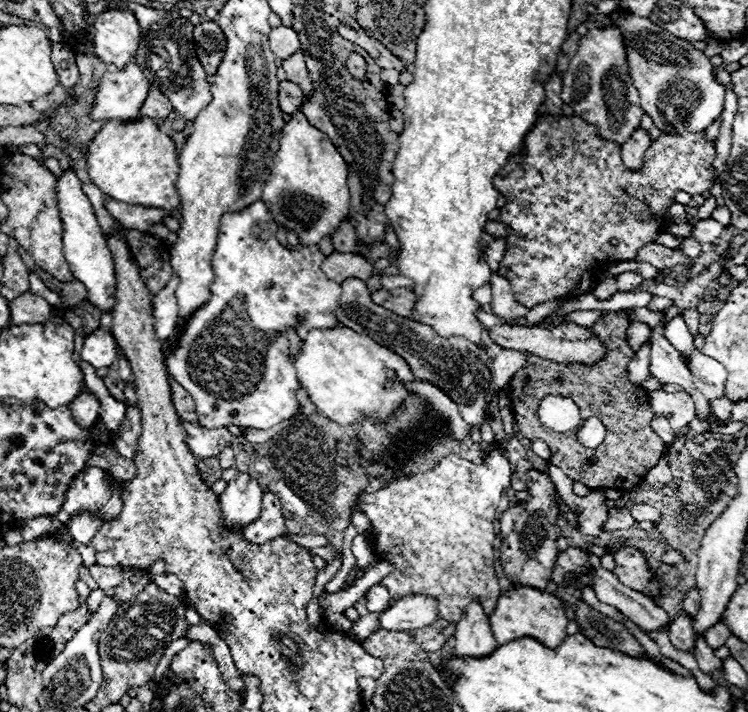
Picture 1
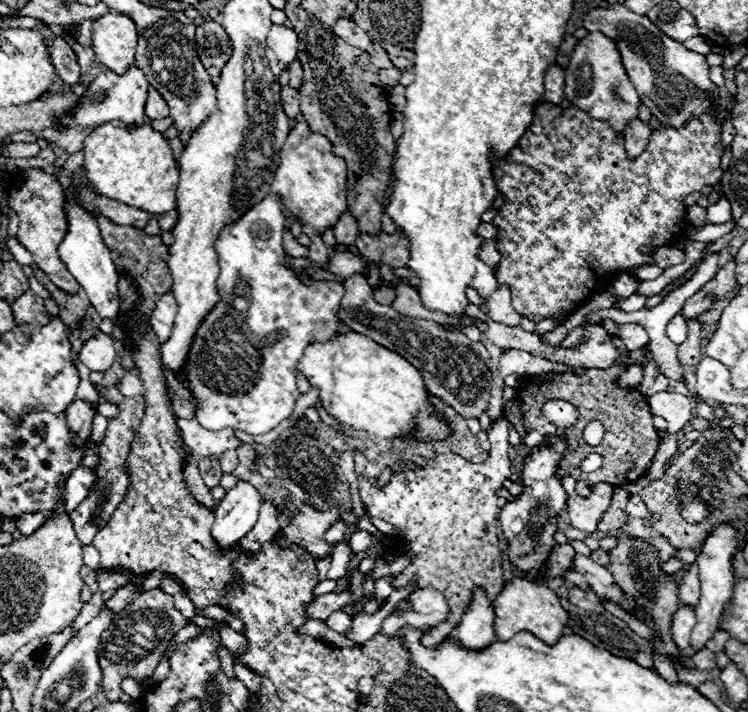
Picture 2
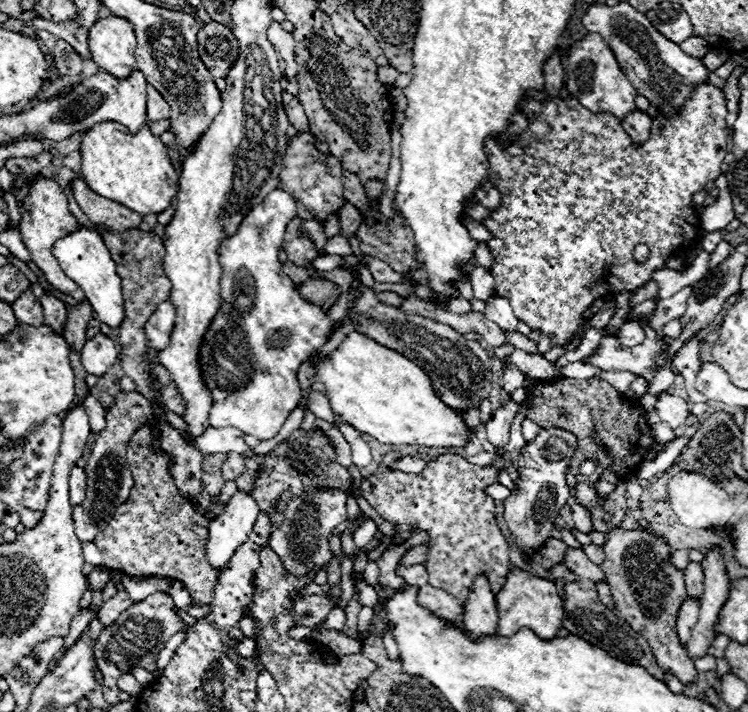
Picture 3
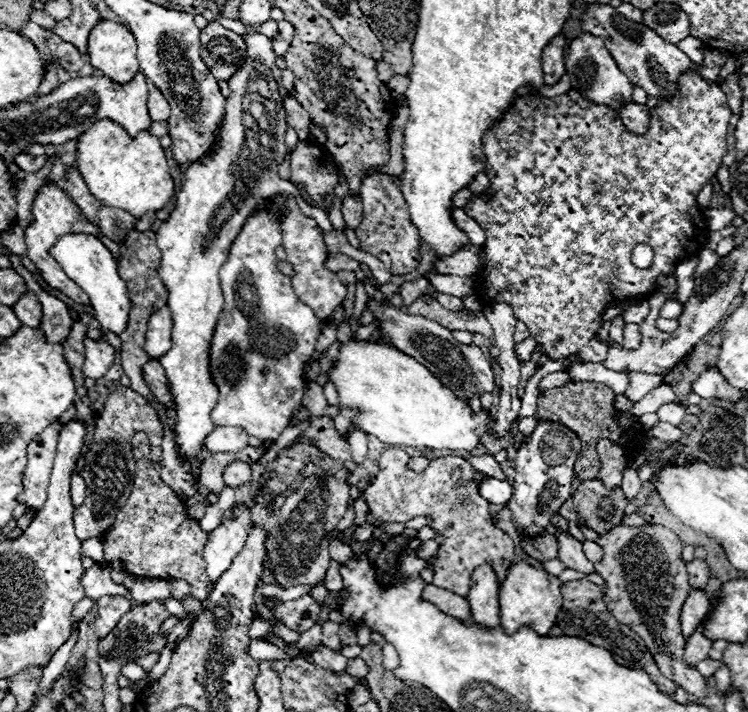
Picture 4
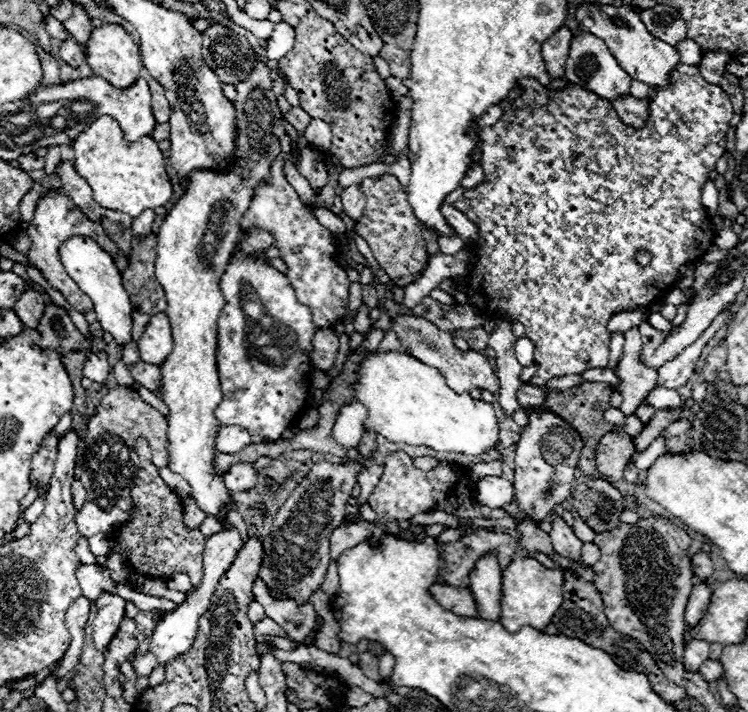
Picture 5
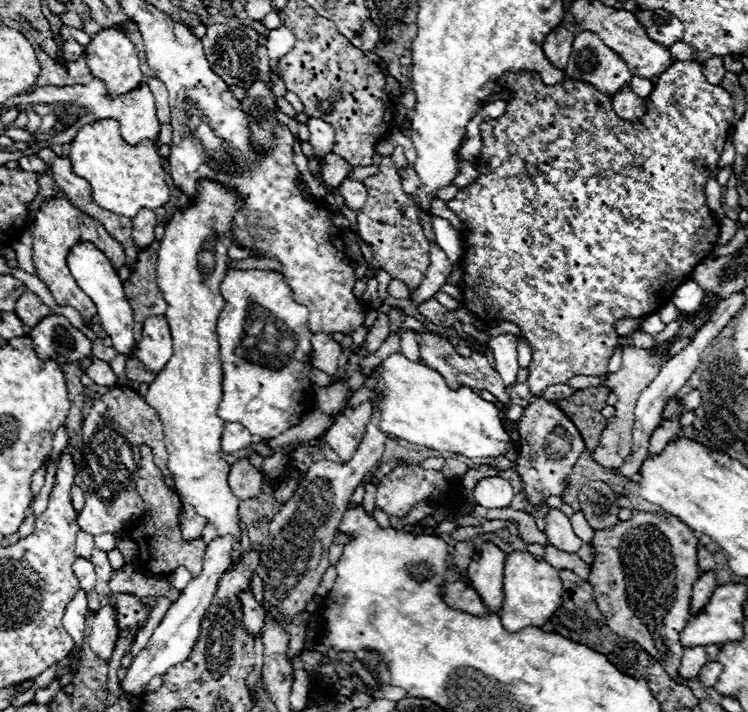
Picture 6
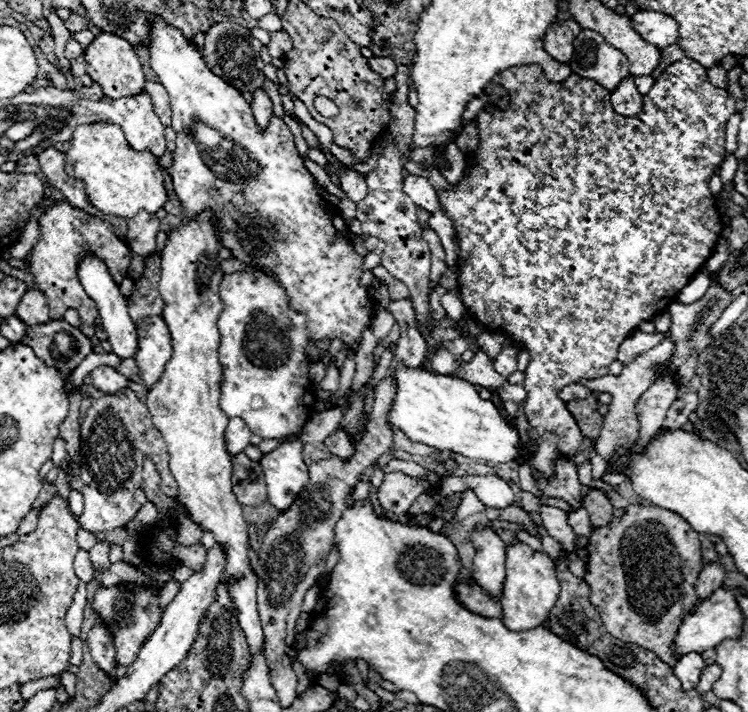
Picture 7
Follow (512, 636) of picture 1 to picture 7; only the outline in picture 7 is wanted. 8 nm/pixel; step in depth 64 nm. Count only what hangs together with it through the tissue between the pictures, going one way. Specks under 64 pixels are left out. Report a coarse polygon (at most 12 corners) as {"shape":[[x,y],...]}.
{"shape":[[508,546],[502,622],[542,626],[560,594],[556,564]]}

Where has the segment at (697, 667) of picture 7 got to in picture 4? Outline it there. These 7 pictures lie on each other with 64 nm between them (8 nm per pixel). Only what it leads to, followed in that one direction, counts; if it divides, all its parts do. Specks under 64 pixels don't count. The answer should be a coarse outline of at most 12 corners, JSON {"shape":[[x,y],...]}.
{"shape":[[706,620],[686,640],[684,658],[692,666],[708,658],[712,640],[704,636]]}

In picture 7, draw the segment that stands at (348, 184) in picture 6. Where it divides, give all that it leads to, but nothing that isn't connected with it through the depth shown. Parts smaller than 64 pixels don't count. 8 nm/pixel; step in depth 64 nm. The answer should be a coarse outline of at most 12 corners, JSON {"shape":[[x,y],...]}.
{"shape":[[346,170],[340,188],[356,204],[366,198],[360,172]]}

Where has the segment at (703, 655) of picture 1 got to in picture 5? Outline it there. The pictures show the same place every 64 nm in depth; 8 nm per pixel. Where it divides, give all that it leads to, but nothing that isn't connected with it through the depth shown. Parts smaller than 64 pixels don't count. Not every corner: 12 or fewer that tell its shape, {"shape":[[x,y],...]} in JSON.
{"shape":[[718,660],[702,662],[698,672],[706,682],[718,680],[722,664]]}

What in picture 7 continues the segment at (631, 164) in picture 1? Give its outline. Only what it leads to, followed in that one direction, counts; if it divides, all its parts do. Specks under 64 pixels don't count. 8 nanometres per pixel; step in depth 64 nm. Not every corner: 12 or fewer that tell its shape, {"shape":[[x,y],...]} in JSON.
{"shape":[[632,76],[612,92],[614,112],[634,116],[642,110],[642,94]]}

